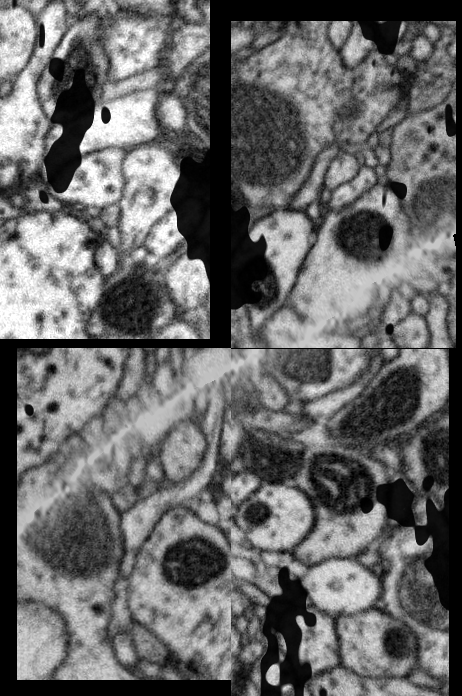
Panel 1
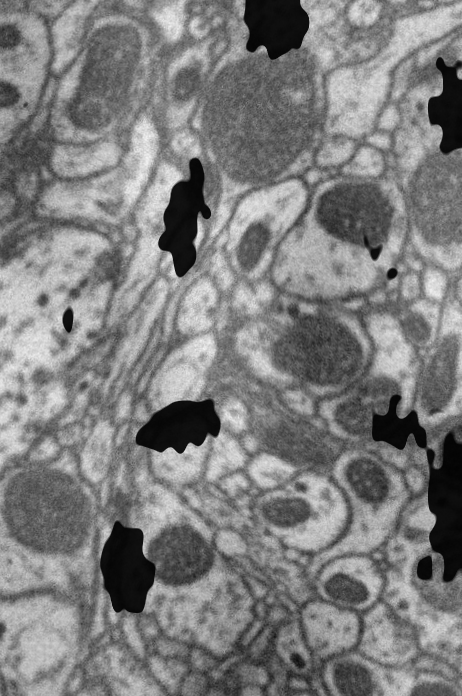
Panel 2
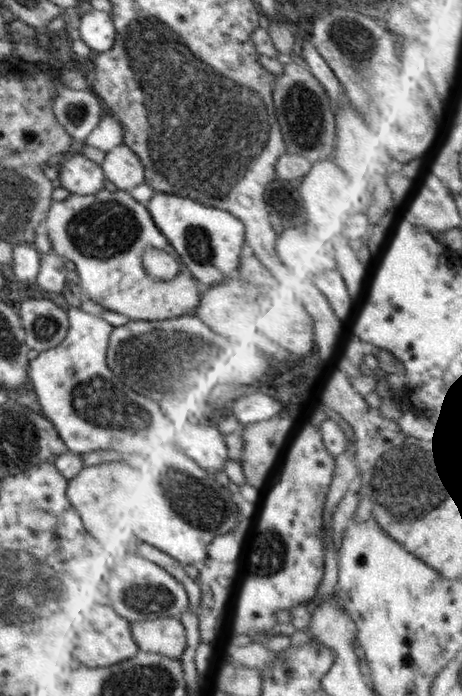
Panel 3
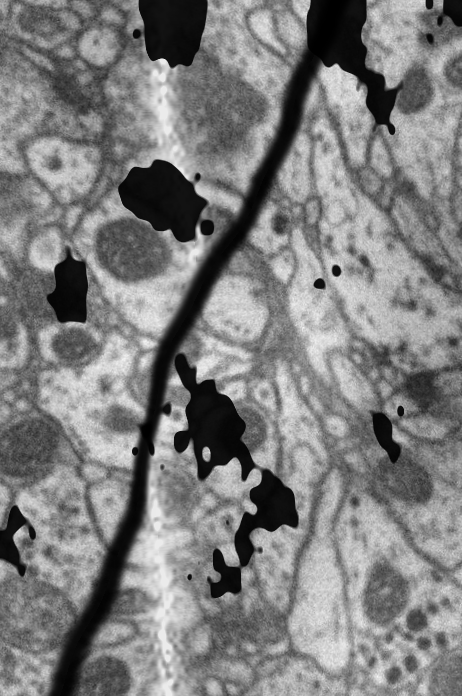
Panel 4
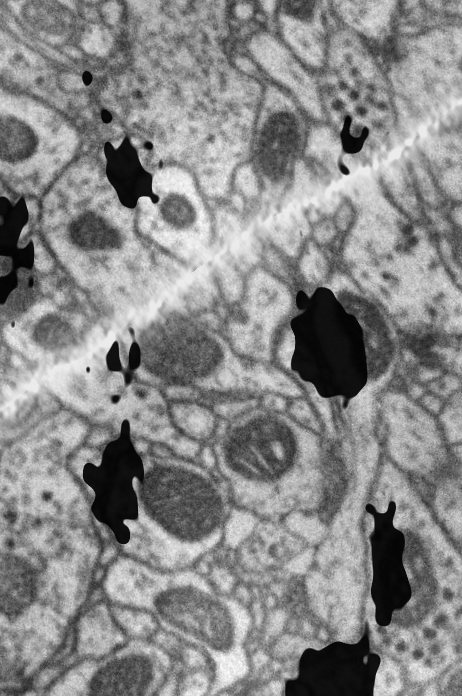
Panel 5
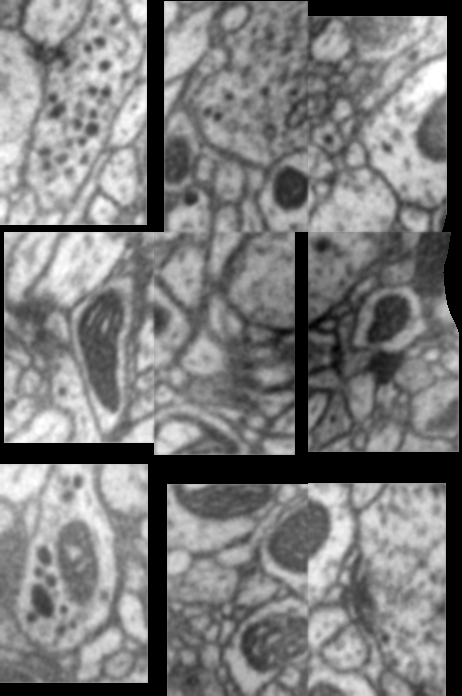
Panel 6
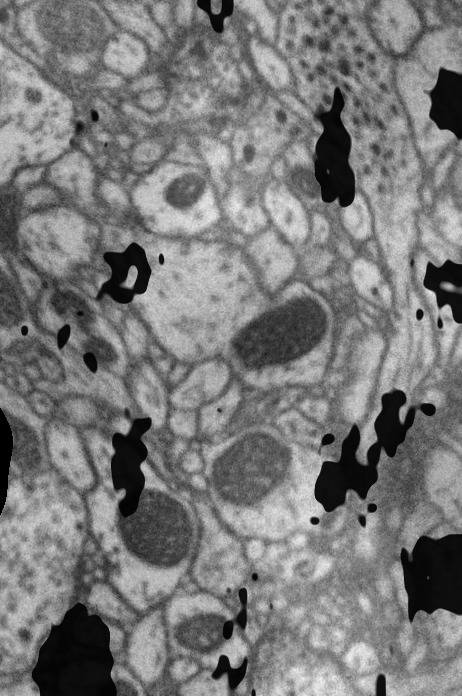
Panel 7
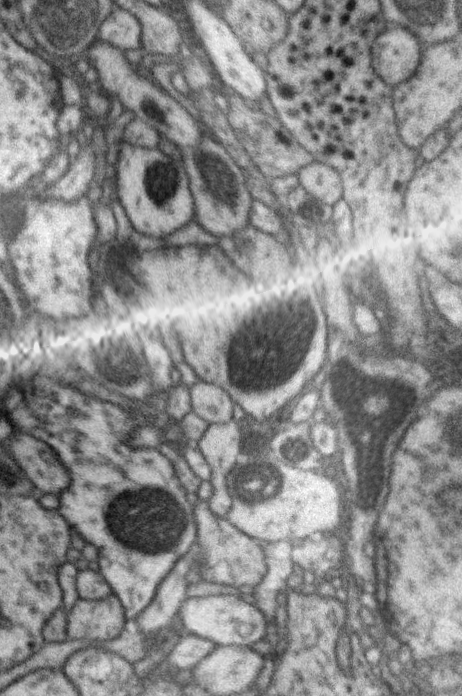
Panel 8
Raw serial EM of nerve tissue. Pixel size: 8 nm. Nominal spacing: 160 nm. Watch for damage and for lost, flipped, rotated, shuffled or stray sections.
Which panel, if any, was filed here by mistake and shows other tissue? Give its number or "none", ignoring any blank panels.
none

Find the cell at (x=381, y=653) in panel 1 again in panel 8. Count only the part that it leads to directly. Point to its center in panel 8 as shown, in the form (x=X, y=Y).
(x=90, y=619)

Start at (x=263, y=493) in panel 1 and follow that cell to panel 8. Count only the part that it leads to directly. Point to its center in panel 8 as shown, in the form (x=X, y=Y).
(x=131, y=509)

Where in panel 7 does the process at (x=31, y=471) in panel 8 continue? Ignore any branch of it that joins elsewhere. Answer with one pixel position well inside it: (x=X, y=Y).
(x=68, y=452)

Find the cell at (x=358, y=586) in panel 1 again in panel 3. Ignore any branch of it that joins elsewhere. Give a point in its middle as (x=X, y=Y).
(x=144, y=590)

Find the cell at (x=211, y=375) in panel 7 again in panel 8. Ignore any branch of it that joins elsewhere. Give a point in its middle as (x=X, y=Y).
(x=213, y=405)

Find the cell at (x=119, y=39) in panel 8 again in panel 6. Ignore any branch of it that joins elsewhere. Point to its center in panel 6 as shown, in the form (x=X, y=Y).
(x=334, y=41)

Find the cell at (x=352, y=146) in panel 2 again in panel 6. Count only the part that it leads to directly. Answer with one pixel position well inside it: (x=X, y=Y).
(x=310, y=161)

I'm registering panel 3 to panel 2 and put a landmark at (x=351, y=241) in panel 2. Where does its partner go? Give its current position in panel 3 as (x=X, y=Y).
(x=105, y=257)

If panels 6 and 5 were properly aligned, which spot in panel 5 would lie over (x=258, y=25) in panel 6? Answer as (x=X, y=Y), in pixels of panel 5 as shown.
(x=200, y=40)

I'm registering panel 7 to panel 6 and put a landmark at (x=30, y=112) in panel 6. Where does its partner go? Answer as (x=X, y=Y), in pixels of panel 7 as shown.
(x=410, y=109)

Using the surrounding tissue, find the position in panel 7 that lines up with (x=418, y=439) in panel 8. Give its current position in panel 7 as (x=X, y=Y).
(x=419, y=454)

